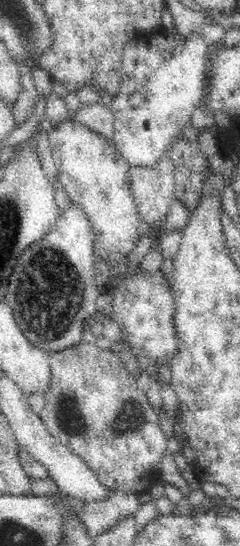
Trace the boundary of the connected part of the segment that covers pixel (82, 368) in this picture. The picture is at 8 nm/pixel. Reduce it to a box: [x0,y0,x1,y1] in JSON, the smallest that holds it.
[40,341,169,495]

